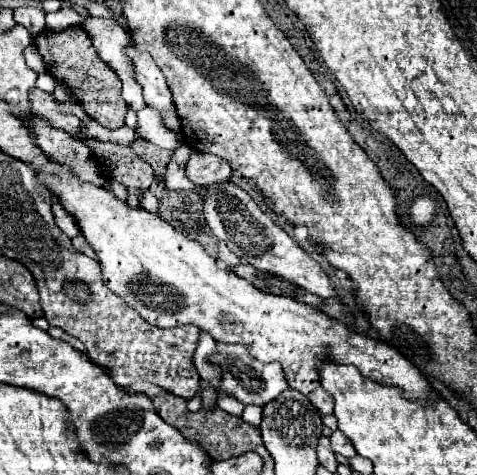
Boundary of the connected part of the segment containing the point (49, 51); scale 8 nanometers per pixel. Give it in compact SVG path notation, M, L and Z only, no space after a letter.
M74 26L74 28L66 28L62 32L46 30L38 36L34 36L34 48L42 56L48 74L72 90L72 96L80 104L84 104L84 112L90 118L94 118L96 122L100 122L102 126L111 130L125 125L126 104L124 104L124 98L120 96L122 82L116 76L116 72L110 70L98 58L94 46L90 42L90 36L84 32L84 28Z

